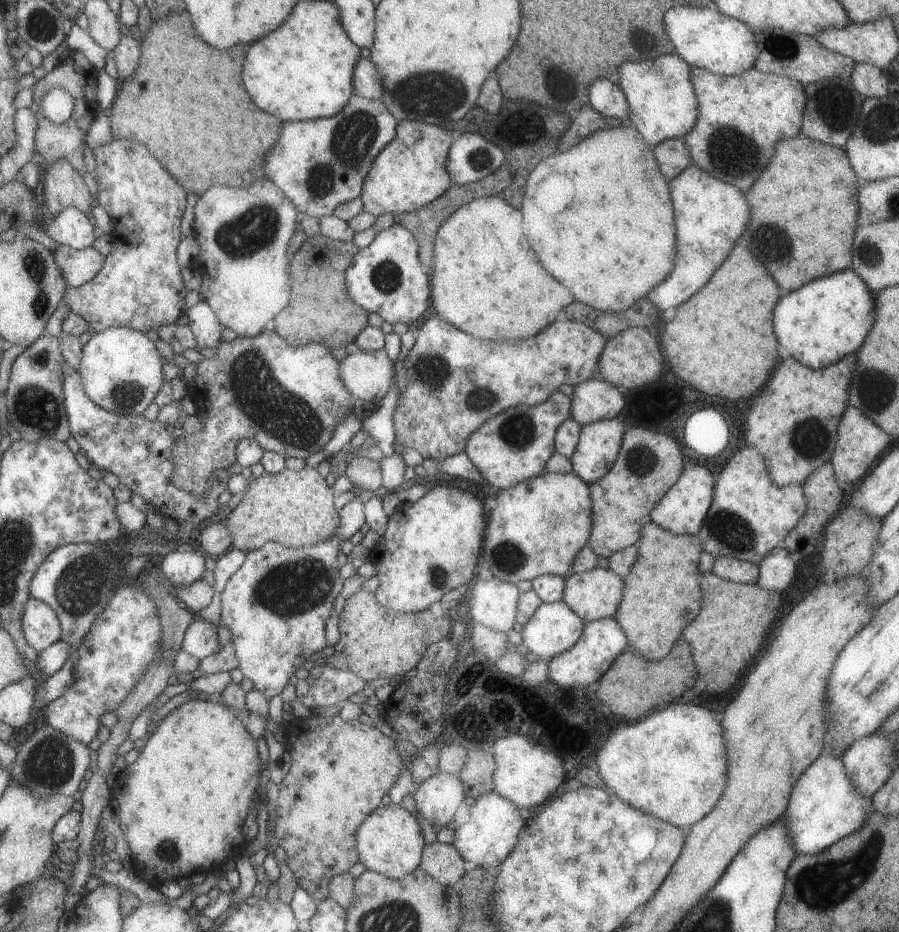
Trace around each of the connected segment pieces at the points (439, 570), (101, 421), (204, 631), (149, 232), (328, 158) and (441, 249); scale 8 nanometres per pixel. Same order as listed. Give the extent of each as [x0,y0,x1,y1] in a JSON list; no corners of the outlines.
[[370,486,488,613],[63,364,229,526],[183,620,220,660],[63,139,188,333],[266,93,397,218],[431,197,574,340]]

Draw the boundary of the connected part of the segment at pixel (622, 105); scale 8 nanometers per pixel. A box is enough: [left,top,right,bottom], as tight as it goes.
[588,80,631,124]

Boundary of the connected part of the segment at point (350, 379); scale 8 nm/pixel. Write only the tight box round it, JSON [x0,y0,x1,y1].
[339,348,393,405]

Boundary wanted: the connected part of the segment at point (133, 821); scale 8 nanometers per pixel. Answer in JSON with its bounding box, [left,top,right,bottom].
[109,699,261,887]

